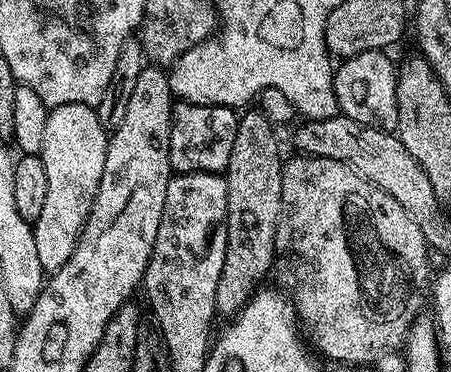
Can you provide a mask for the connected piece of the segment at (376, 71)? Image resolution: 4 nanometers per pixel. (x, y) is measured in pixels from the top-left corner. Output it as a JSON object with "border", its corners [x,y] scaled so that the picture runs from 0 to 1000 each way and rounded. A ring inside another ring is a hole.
{"border":[[[829,132],[827,137],[800,137],[800,148],[783,148],[758,167],[754,185],[741,188],[743,199],[743,263],[752,280],[752,304],[758,312],[783,320],[820,347],[854,347],[860,352],[882,349],[880,320],[880,204],[878,167],[858,156],[856,140]]]}

